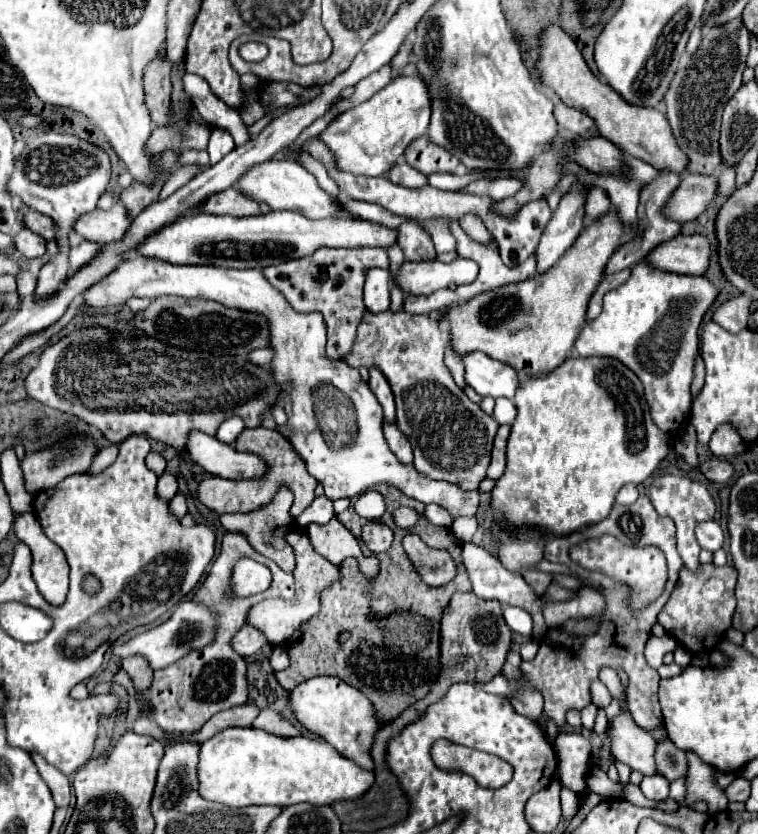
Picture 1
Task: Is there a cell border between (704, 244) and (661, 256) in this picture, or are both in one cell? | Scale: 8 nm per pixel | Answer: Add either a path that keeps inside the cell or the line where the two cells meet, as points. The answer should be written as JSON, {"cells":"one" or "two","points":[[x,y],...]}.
{"cells":"one","points":[[688,240]]}

